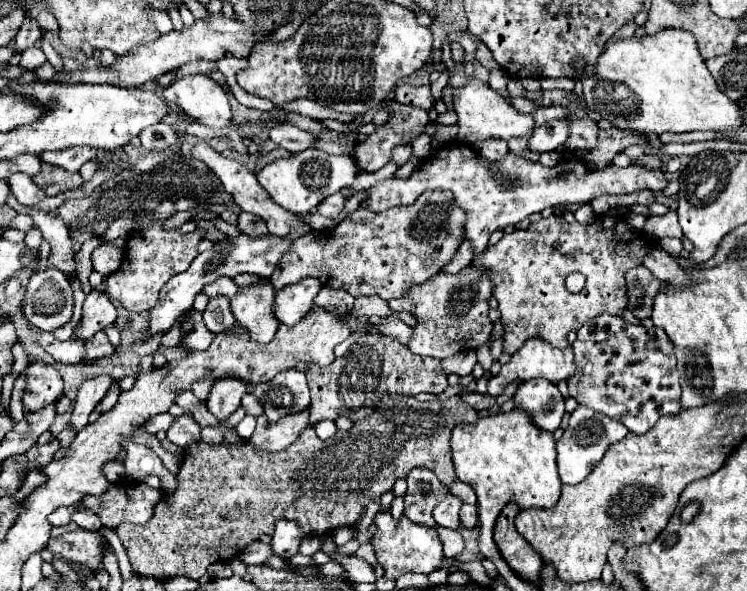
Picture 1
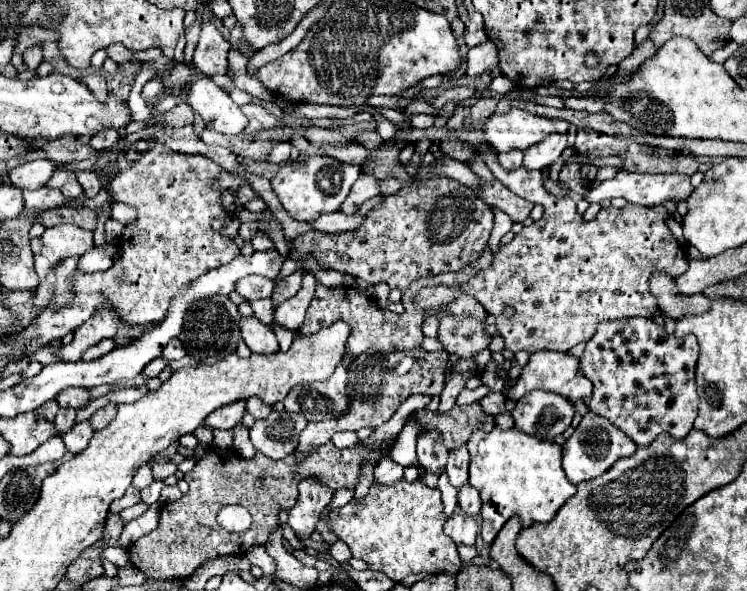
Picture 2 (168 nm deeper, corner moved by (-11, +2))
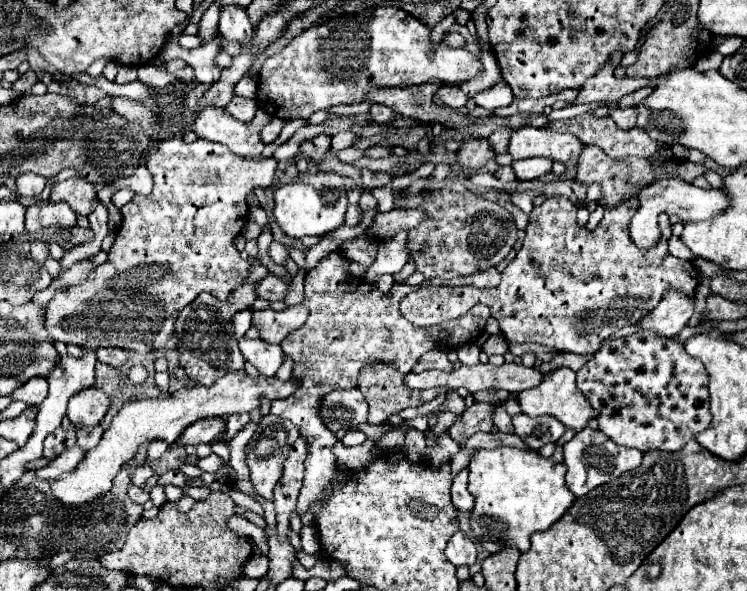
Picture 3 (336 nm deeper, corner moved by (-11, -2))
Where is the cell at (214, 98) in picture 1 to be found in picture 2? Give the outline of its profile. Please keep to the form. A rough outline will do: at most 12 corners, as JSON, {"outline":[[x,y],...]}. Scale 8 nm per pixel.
{"outline":[[208,76],[180,96],[206,128],[236,136],[248,124],[230,94]]}

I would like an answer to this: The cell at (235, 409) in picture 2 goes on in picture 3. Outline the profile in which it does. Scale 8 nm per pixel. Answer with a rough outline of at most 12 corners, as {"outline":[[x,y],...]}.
{"outline":[[222,418],[184,430],[178,446],[210,444],[224,430]]}

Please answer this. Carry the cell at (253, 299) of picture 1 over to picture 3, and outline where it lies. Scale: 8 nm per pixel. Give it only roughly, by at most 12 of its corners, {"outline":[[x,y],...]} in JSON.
{"outline":[[242,338],[240,352],[262,376],[284,362],[282,348]]}

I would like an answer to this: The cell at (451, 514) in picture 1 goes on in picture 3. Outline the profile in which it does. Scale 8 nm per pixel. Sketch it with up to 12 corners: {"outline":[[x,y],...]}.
{"outline":[[464,532],[448,540],[446,560],[458,566],[476,562],[476,544]]}

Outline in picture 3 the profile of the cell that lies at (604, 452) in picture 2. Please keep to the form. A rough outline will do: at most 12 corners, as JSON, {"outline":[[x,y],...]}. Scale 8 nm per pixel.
{"outline":[[584,428],[564,444],[568,490],[582,498],[642,464],[642,452]]}

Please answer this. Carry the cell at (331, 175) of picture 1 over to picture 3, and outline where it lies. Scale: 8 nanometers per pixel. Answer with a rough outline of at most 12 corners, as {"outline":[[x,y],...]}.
{"outline":[[300,174],[274,192],[290,238],[344,224],[342,174]]}

